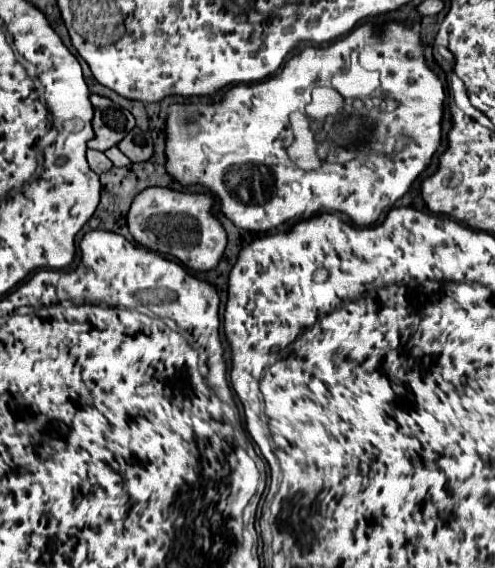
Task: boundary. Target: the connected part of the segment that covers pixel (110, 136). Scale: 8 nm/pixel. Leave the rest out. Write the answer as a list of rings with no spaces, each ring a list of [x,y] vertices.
[[[91,95],[91,103],[95,109],[93,129],[97,137],[89,141],[87,147],[105,151],[119,145],[119,141],[135,127],[135,117],[127,109],[117,107],[111,99],[101,95]]]

